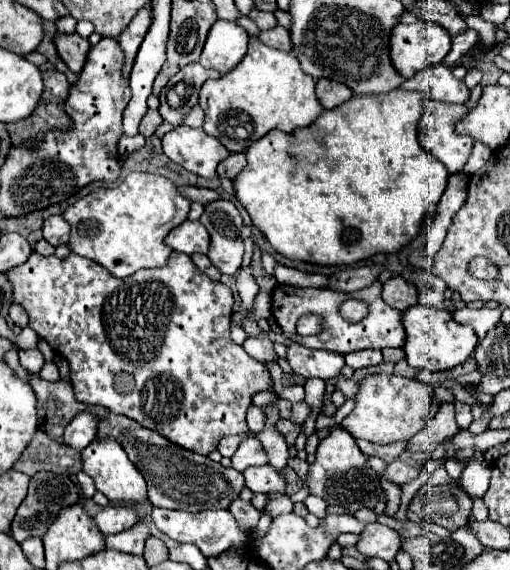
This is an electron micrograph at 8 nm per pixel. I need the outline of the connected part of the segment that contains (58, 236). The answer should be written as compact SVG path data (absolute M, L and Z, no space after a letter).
M53 215L53 217L45 219L45 223L43 223L43 239L47 243L51 243L53 247L67 243L69 241L69 231L71 229L61 215Z

